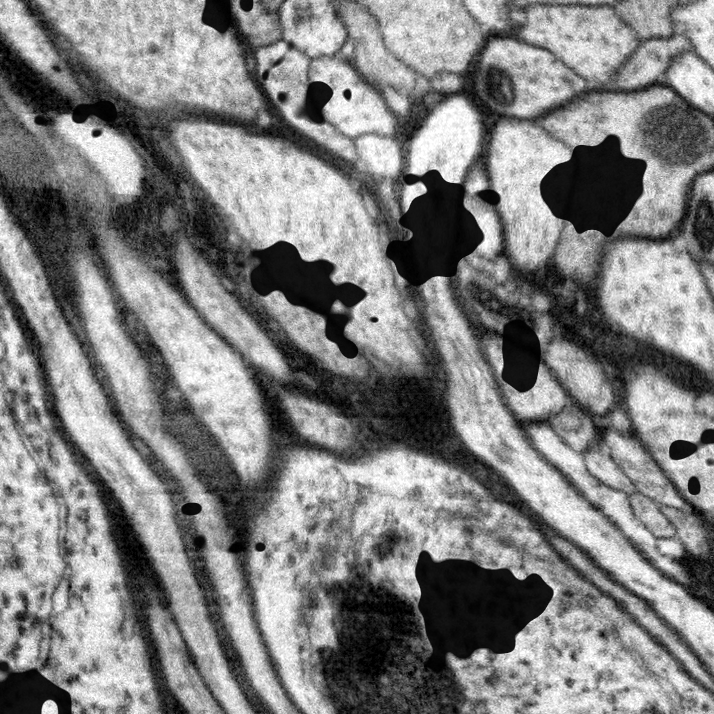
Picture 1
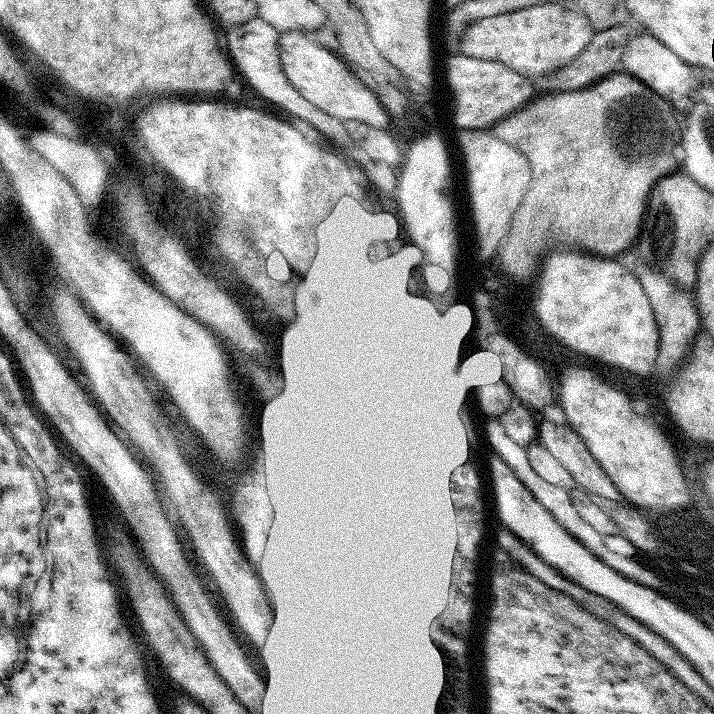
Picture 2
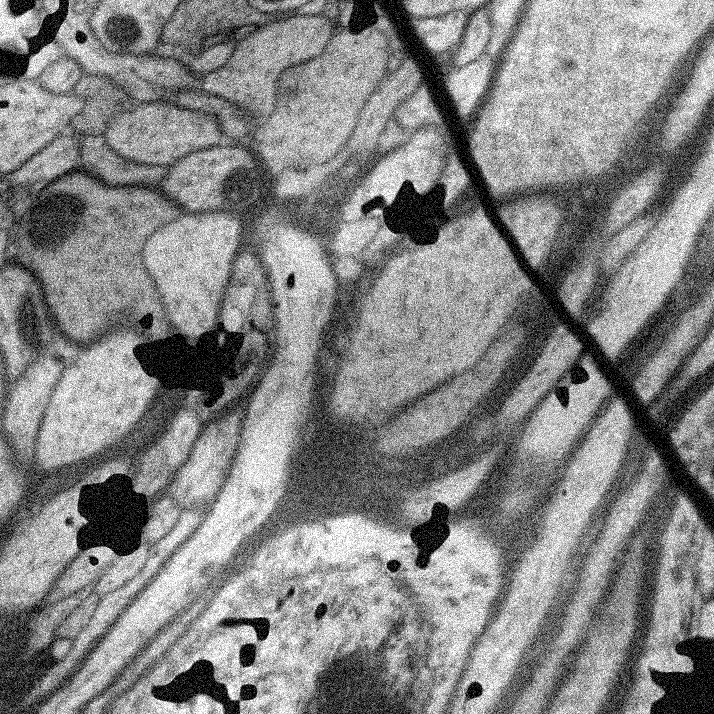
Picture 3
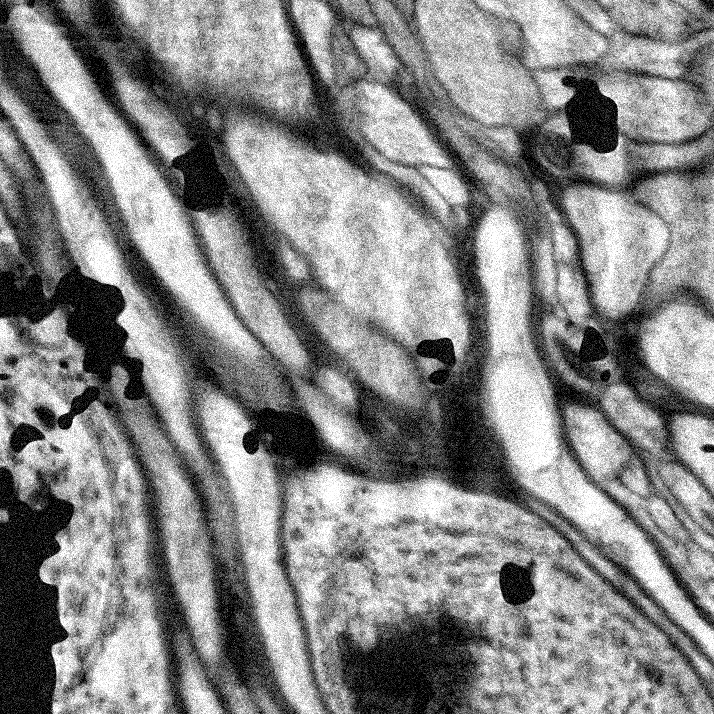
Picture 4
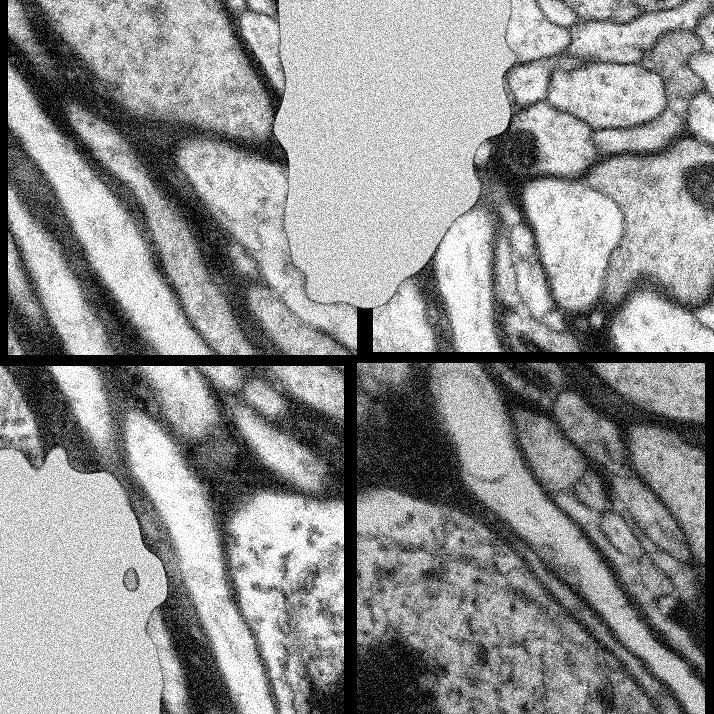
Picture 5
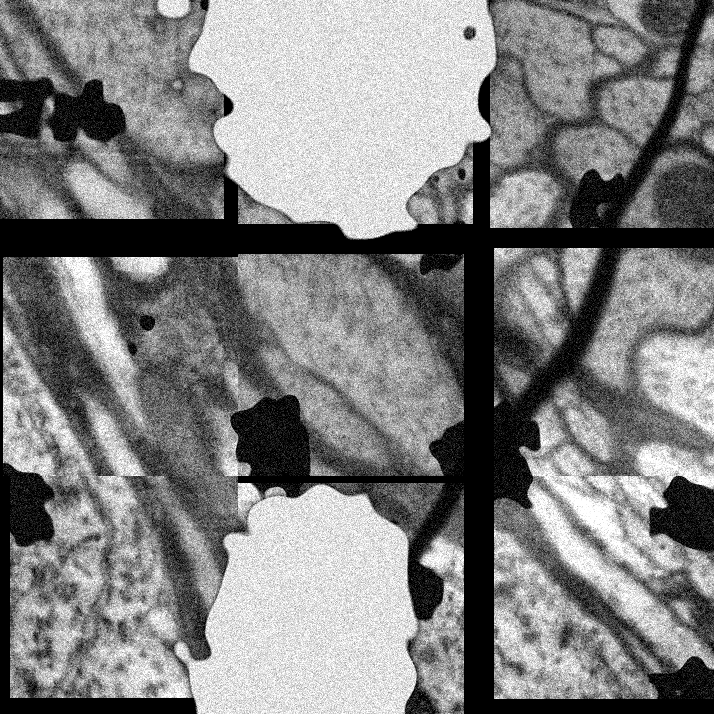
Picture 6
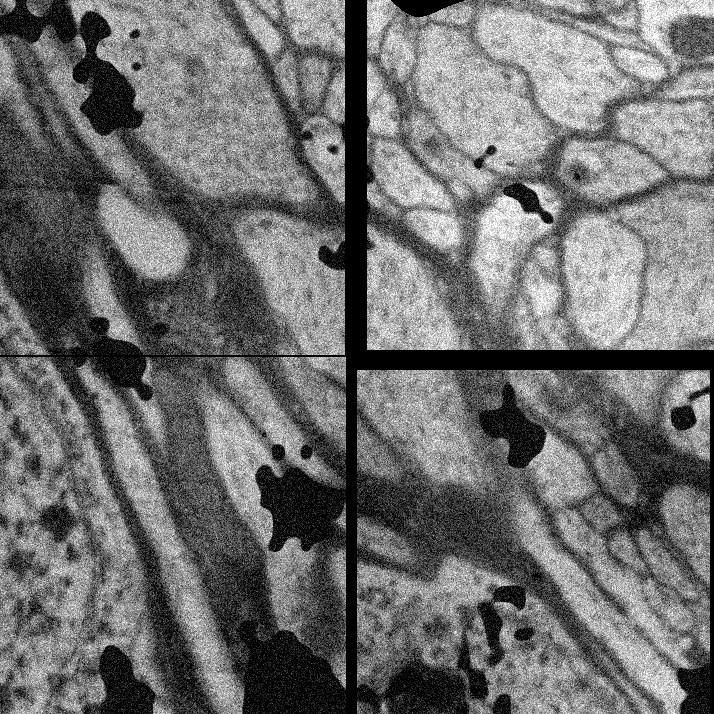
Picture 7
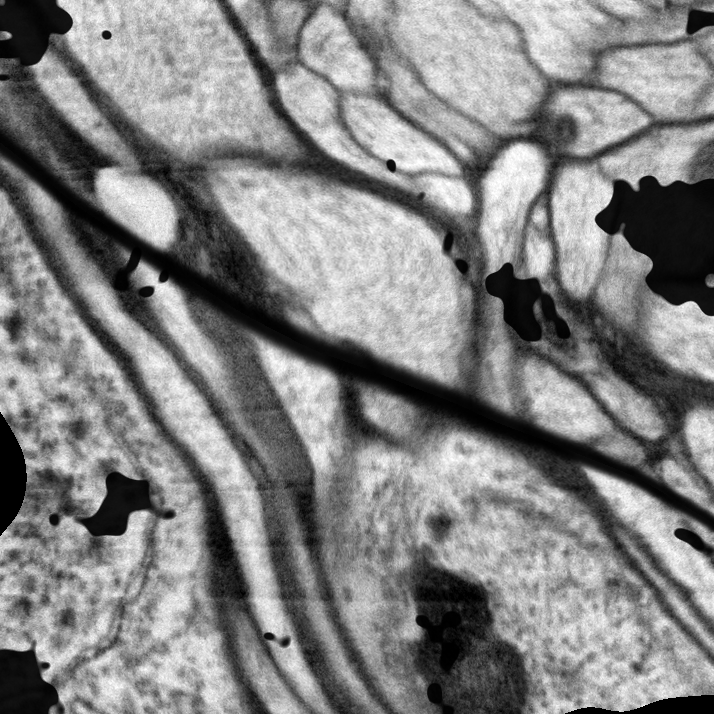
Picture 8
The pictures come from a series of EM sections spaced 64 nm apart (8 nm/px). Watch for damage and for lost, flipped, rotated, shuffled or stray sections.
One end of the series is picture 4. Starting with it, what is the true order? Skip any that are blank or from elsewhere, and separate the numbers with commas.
4, 5, 3, 2, 1, 8, 7, 6

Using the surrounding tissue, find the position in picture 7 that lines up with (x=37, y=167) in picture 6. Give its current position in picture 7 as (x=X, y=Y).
(x=71, y=201)

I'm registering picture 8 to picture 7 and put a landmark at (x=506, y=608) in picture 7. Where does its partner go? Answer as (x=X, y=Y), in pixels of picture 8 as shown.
(x=519, y=501)

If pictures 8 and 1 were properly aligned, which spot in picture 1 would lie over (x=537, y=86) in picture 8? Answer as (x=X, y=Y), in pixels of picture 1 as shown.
(x=477, y=39)

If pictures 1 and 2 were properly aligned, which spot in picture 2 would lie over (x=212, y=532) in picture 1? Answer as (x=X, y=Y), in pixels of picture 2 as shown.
(x=207, y=525)

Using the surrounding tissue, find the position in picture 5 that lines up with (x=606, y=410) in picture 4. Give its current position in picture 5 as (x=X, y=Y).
(x=558, y=419)

